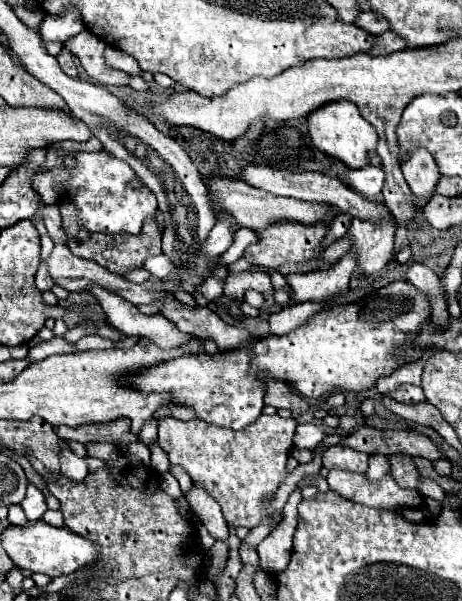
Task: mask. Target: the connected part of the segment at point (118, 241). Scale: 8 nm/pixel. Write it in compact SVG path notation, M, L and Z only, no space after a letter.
M60 203L58 207L60 207L60 215L62 215L62 227L68 237L66 245L80 259L92 259L112 273L126 275L134 269L140 269L144 259L148 259L148 255L162 253L162 247L160 247L162 229L156 219L146 219L146 223L142 225L142 231L138 235L90 235L90 231L86 231L82 227L82 223L78 223L78 215L74 215L74 207L70 207L70 203Z

